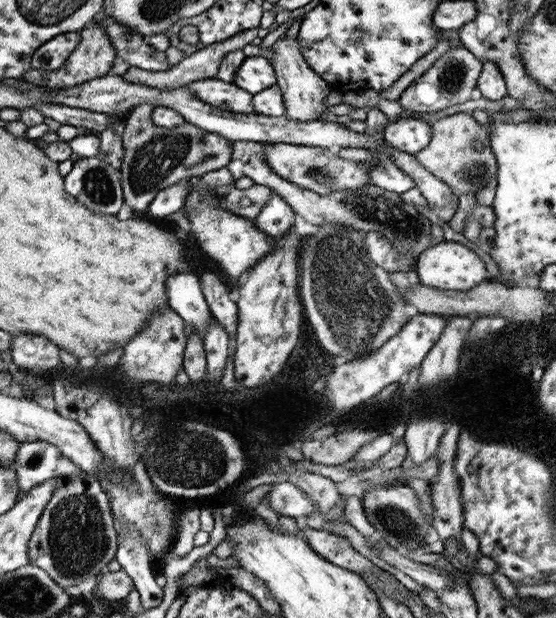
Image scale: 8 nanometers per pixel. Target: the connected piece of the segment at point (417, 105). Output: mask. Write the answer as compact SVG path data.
M448 49L399 96L397 101L408 113L435 113L458 103L466 103L477 95L477 82L482 68L483 63L468 49Z

